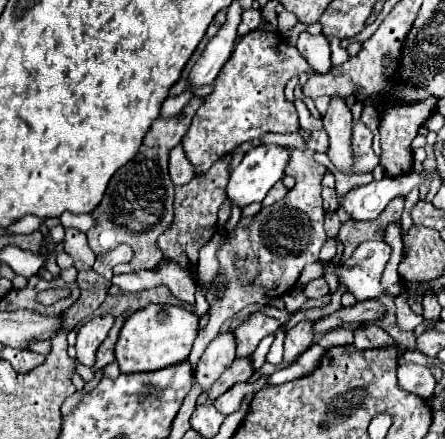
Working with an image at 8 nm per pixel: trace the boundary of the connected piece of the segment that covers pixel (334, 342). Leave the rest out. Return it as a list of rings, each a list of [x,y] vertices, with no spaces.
[[[336,328],[324,334],[318,342],[322,348],[328,350],[338,345],[351,345],[354,342],[353,330],[347,328]]]

